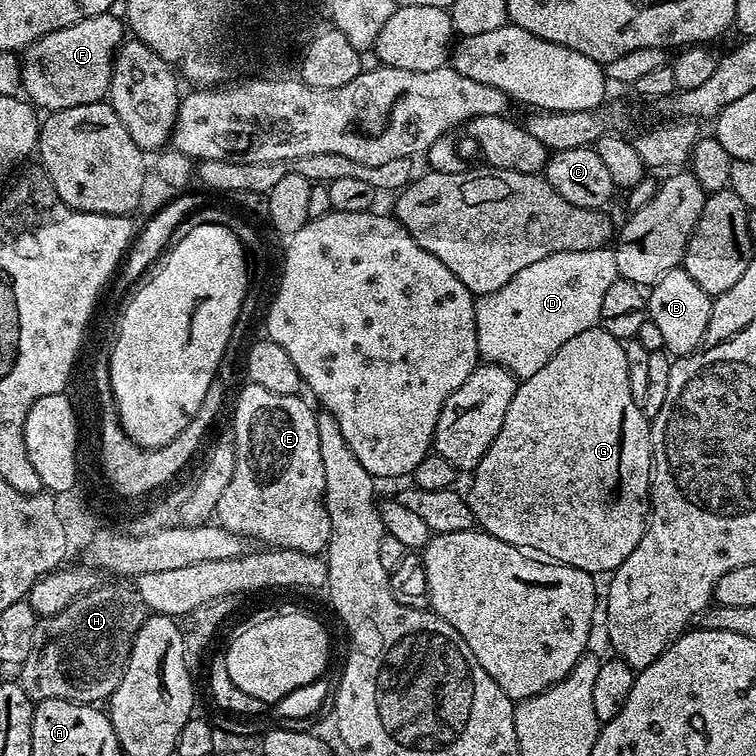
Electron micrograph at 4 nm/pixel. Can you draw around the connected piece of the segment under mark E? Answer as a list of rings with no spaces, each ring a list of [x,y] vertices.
[[[245,383],[240,397],[236,400],[236,413],[232,416],[232,436],[236,449],[236,461],[234,462],[234,478],[230,478],[230,486],[226,486],[222,498],[218,502],[214,513],[220,527],[230,530],[236,536],[243,536],[249,541],[261,540],[261,545],[273,548],[289,548],[298,552],[305,552],[311,556],[323,553],[328,547],[330,538],[330,514],[326,512],[324,505],[324,475],[322,474],[322,454],[318,454],[318,426],[316,425],[316,412],[313,405],[304,401],[303,395],[287,396],[286,394],[274,394],[271,390],[262,390],[262,386]]]

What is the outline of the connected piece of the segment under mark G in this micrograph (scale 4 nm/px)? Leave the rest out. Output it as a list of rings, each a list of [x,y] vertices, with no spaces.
[[[599,326],[590,330],[582,330],[582,334],[574,334],[574,338],[570,338],[566,346],[562,346],[562,350],[558,350],[558,354],[554,354],[554,358],[550,358],[550,362],[546,362],[542,370],[538,370],[538,374],[520,380],[517,383],[514,398],[510,398],[506,418],[502,418],[502,430],[498,430],[498,438],[490,442],[490,450],[482,454],[471,476],[472,489],[466,492],[466,499],[468,505],[472,507],[473,521],[494,538],[515,548],[525,549],[529,553],[539,554],[549,561],[565,564],[583,572],[611,574],[618,566],[622,566],[622,562],[630,558],[634,546],[642,542],[642,534],[648,529],[652,486],[652,429],[643,407],[636,404],[634,394],[630,394],[630,374],[626,366],[624,344],[618,338],[614,338],[614,334],[610,334]]]

